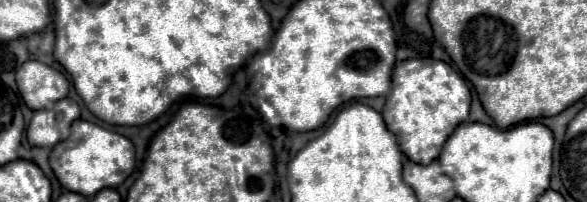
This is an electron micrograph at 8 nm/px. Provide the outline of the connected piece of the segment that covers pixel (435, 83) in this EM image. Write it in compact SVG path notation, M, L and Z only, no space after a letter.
M415 58L399 62L393 70L393 90L387 96L383 116L397 136L403 154L417 164L433 162L453 130L467 120L471 92L465 78L447 62Z

